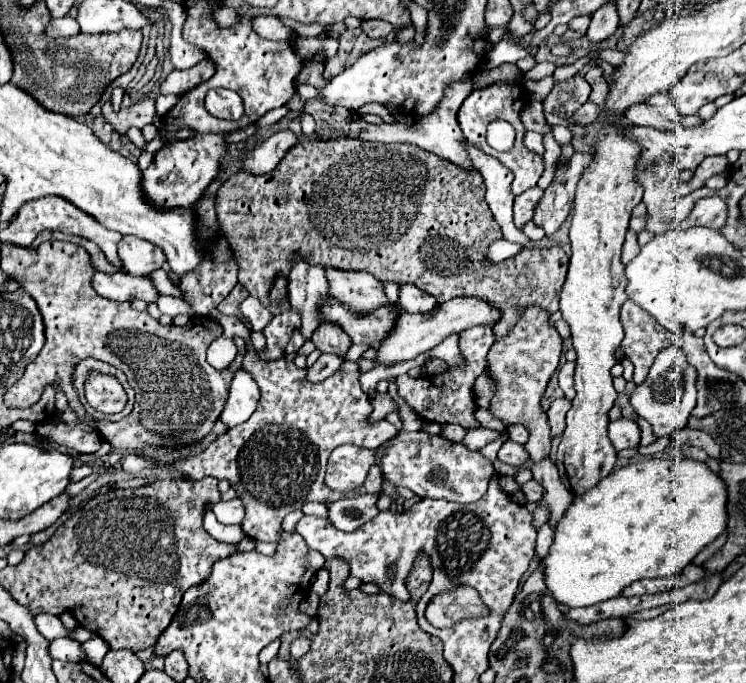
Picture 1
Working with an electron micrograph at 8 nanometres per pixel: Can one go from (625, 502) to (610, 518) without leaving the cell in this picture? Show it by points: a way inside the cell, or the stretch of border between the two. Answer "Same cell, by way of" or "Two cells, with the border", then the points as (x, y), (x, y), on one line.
Same cell, by way of (616, 510)

